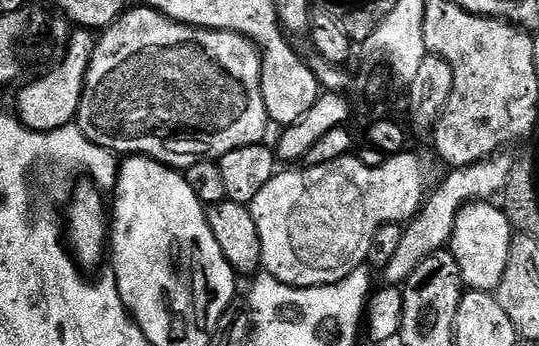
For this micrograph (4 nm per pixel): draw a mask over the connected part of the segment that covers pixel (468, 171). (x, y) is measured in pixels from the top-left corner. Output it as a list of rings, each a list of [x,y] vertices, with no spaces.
[[[497,154],[487,162],[478,161],[476,164],[453,168],[450,171],[451,174],[443,181],[441,187],[429,194],[421,212],[403,230],[399,250],[382,271],[387,284],[402,285],[404,281],[409,282],[424,259],[441,252],[449,244],[455,231],[456,219],[463,206],[476,201],[490,201],[494,196],[501,196],[505,192],[516,168],[515,161],[513,162],[507,155]]]

